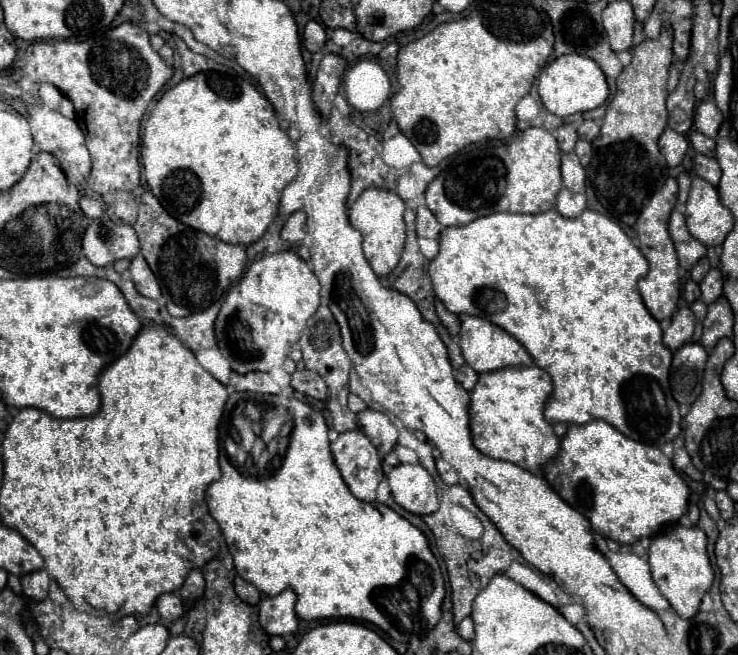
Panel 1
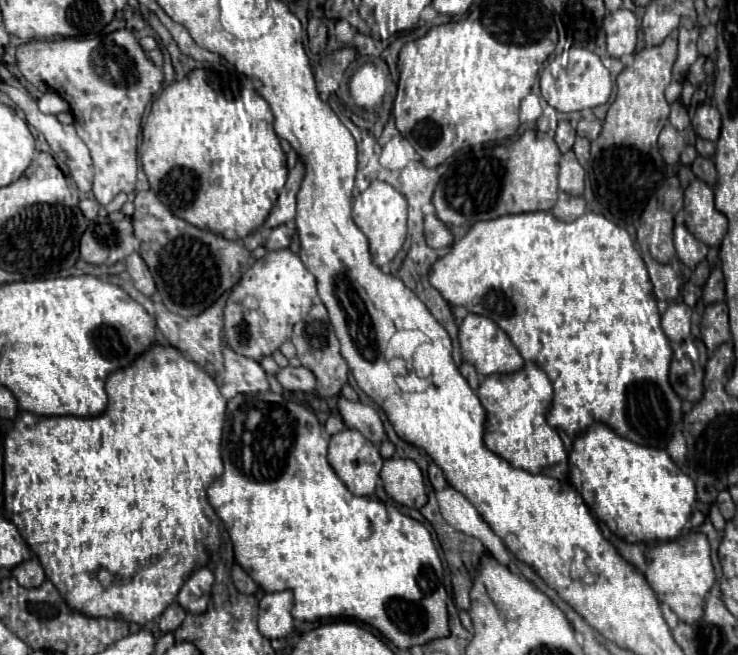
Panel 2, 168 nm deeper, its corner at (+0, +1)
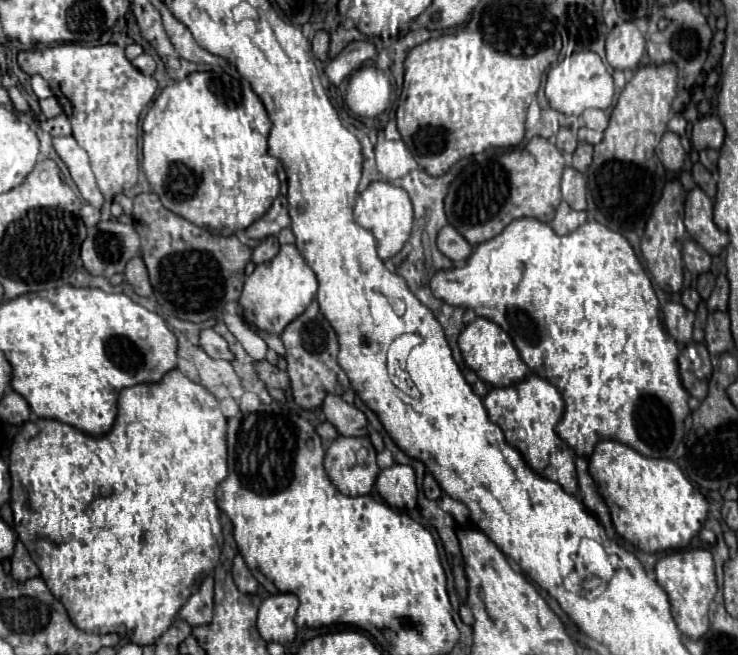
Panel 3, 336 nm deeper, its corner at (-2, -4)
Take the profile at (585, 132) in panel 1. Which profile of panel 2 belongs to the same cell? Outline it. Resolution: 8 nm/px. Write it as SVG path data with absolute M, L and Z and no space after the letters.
M582 119L576 129L578 129L578 135L580 135L580 137L586 137L586 139L592 141L592 139L596 139L598 133L600 133L600 123L598 123L598 121L584 121L584 119Z

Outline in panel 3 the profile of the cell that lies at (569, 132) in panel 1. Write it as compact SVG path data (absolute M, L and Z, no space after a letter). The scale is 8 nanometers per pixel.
M560 128L560 132L556 134L556 146L564 152L564 154L572 154L576 150L576 134L570 128Z

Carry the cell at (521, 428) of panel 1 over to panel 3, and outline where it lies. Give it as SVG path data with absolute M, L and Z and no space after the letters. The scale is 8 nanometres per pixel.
M530 374L518 384L506 388L492 388L484 398L484 406L488 410L490 420L502 428L506 442L522 454L528 468L552 482L558 482L568 494L576 492L578 480L574 468L574 454L570 446L564 440L560 440L554 432L564 412L564 402L556 386L552 386L548 380L536 374Z

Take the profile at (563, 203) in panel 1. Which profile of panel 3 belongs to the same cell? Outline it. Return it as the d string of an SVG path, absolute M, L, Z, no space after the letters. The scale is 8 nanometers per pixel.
M562 202L556 210L556 216L552 220L552 228L556 234L568 234L574 232L580 224L586 222L586 212L578 212L574 208L570 208L566 202Z

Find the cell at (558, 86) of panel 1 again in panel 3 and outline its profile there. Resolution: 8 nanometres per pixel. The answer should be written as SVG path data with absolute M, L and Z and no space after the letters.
M576 52L550 68L546 80L546 98L550 106L562 114L582 114L586 108L606 110L614 98L612 74L596 52Z

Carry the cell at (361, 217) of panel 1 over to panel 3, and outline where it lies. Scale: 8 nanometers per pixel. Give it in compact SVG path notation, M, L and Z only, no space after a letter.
M399 178L396 179L399 186L394 186L390 182L372 182L358 196L356 206L354 206L354 220L364 230L372 232L372 236L376 238L380 260L388 260L388 258L396 256L402 250L402 246L408 240L410 230L412 230L412 202L408 198L408 192L400 188Z

